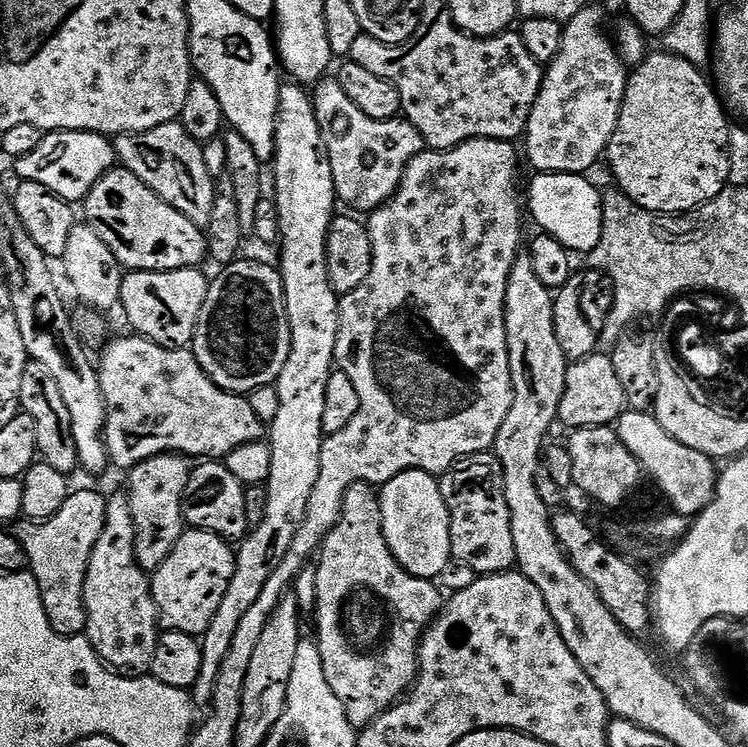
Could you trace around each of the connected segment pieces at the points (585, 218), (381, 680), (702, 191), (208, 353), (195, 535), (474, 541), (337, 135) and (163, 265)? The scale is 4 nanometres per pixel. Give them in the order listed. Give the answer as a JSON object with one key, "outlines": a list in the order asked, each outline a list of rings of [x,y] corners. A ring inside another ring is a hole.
{"outlines":[[[[542,172],[531,177],[533,180],[526,188],[526,212],[532,215],[539,231],[545,236],[558,238],[562,246],[566,246],[573,254],[587,254],[598,246],[598,238],[602,238],[602,218],[604,217],[604,201],[601,189],[596,189],[588,181],[587,175],[554,174]]],[[[355,484],[346,490],[346,498],[342,502],[342,514],[334,530],[330,530],[330,534],[321,544],[315,566],[317,602],[314,609],[314,616],[316,616],[314,639],[322,658],[322,671],[326,674],[326,682],[330,685],[330,690],[334,690],[338,702],[342,702],[342,710],[346,710],[346,718],[350,718],[350,726],[363,730],[383,712],[393,708],[416,683],[420,640],[428,625],[439,616],[446,600],[443,595],[440,597],[439,590],[435,588],[437,585],[433,581],[410,574],[401,566],[398,558],[394,558],[382,526],[380,498],[377,489],[371,484]],[[357,590],[373,592],[387,605],[390,612],[392,607],[392,612],[396,615],[393,620],[391,617],[390,627],[387,629],[382,646],[375,650],[358,650],[357,645],[352,643],[347,631],[342,627],[346,620],[344,613],[346,605]]],[[[659,51],[645,55],[644,61],[631,69],[622,110],[618,114],[618,126],[608,143],[606,164],[608,160],[608,168],[616,179],[615,187],[638,206],[661,214],[692,212],[718,198],[718,194],[729,187],[729,113],[713,81],[709,77],[707,80],[697,65],[673,52]]],[[[244,258],[223,265],[219,271],[216,277],[211,277],[190,350],[195,354],[200,369],[227,392],[247,394],[267,384],[275,385],[290,354],[290,322],[286,314],[284,283],[279,271],[273,265],[271,268],[268,264]]],[[[185,531],[170,558],[166,558],[160,569],[150,576],[161,629],[203,637],[210,626],[210,618],[218,614],[218,606],[226,594],[226,586],[230,586],[235,569],[236,553],[229,541],[215,536],[213,532]]],[[[489,450],[459,460],[454,467],[439,477],[442,498],[450,514],[450,546],[452,559],[458,565],[465,564],[477,577],[493,576],[499,572],[513,571],[516,563],[514,534],[510,534],[510,506],[506,506],[506,490],[502,482],[502,466],[495,451]]],[[[336,78],[321,80],[315,85],[311,98],[318,126],[322,126],[330,170],[334,170],[337,201],[356,214],[375,212],[398,190],[406,174],[406,166],[410,166],[419,152],[425,151],[422,134],[418,134],[409,120],[379,120],[370,118],[370,114],[362,114],[362,110],[350,102],[346,90],[342,90]]],[[[117,166],[90,190],[82,202],[83,219],[114,250],[114,258],[133,272],[165,272],[200,268],[208,253],[208,238],[201,225],[190,222],[186,214],[174,210],[130,169]]]]}

